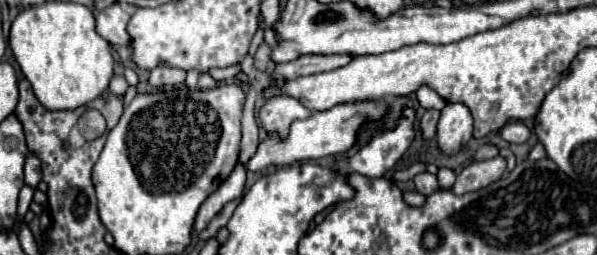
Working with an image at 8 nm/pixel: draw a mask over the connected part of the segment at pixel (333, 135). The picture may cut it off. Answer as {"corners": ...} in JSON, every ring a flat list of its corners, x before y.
{"corners":[[362,101,362,103,344,103,332,107,328,111,318,111,308,119,294,121,288,137,280,137,278,133,268,133,252,153,252,157,244,163,246,171,260,171,270,165,292,165,296,161,306,159,322,159,338,153,346,153,356,143,356,133,366,119,380,119,386,113,386,103,382,101]]}

